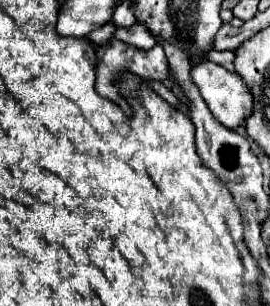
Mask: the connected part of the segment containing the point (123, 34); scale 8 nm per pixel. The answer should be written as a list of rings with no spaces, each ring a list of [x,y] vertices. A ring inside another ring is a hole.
[[[133,24],[129,28],[115,28],[115,38],[133,44],[141,50],[149,50],[151,46],[155,46],[155,40],[151,36],[147,36],[147,30],[143,30],[143,26]]]

